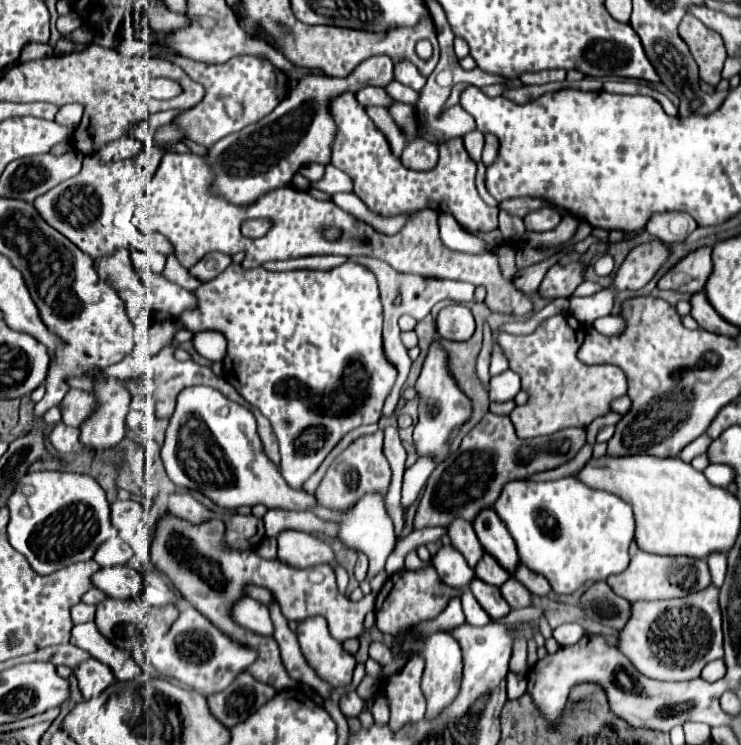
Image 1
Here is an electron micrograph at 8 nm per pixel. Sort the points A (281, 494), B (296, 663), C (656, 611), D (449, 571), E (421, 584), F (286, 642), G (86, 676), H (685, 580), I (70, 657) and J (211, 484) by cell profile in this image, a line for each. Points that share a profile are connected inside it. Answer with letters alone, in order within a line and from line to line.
A J
B F
C
D
E
G
H
I

